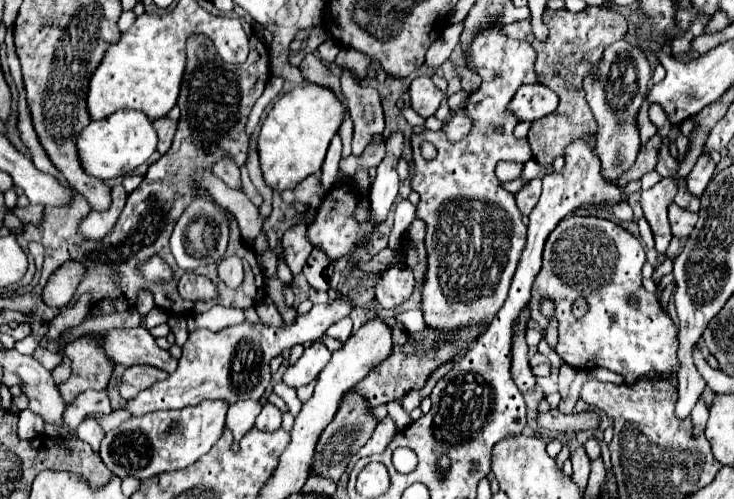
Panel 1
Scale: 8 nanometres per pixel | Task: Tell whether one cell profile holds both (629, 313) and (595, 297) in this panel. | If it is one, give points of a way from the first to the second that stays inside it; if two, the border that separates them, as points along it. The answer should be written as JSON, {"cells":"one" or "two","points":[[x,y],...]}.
{"cells":"one","points":[[604,294]]}

